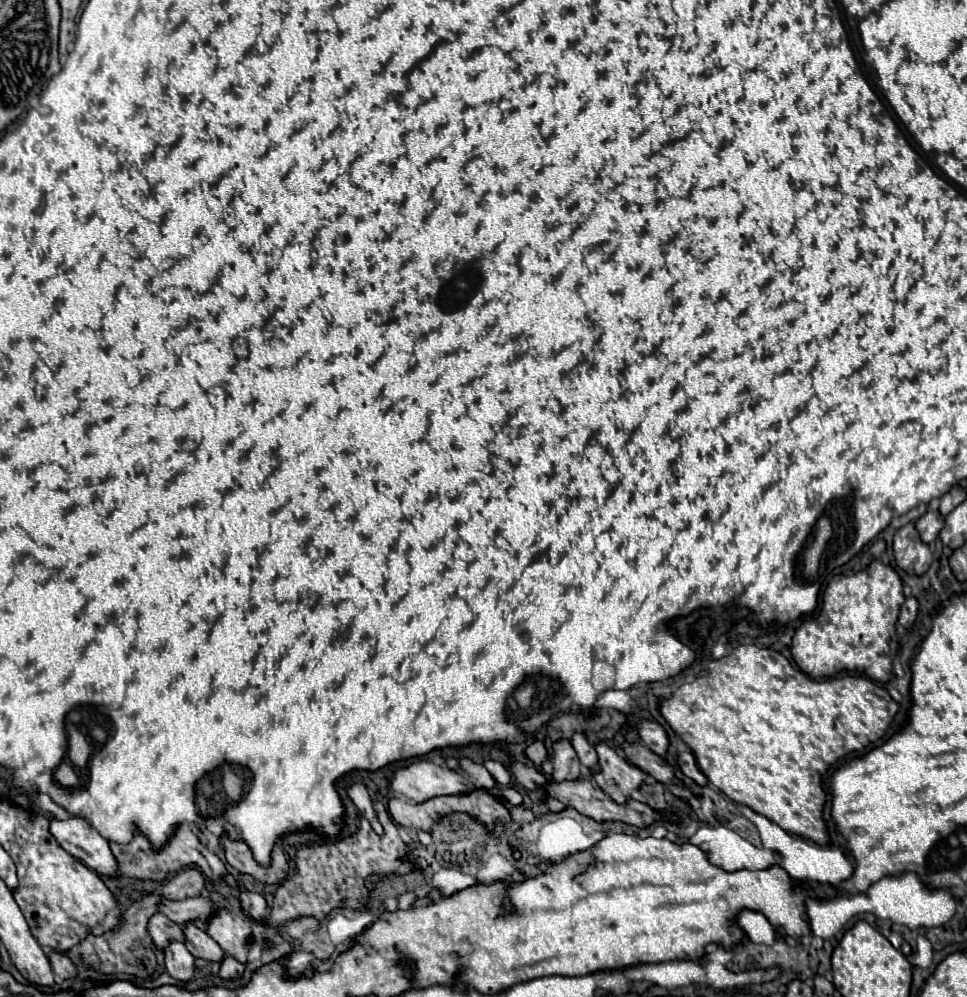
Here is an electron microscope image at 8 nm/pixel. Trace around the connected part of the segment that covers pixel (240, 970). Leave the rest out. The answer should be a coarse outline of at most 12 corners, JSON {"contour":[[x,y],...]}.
{"contour":[[226,955],[218,977],[224,981],[244,975],[244,965]]}

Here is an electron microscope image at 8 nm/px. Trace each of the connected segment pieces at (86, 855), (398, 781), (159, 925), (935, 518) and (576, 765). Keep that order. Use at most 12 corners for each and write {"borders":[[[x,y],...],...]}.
{"borders":[[[80,817],[50,821],[58,843],[100,875],[118,877],[108,841]],[[418,761],[394,773],[392,791],[416,803],[472,793],[462,773]],[[164,913],[148,923],[150,937],[158,949],[172,941],[184,943],[184,933]],[[928,511],[916,521],[924,543],[932,543],[942,527],[944,517]],[[568,741],[554,743],[554,783],[576,781],[580,761]]]}

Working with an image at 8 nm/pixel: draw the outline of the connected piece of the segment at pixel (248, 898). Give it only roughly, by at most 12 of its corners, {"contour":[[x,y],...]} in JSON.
{"contour":[[244,891],[244,907],[254,919],[268,915],[266,899],[260,893]]}

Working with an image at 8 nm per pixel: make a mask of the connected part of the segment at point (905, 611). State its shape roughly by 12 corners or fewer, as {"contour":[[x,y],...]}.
{"contour":[[908,597],[900,611],[900,625],[908,629],[918,617],[918,601]]}

